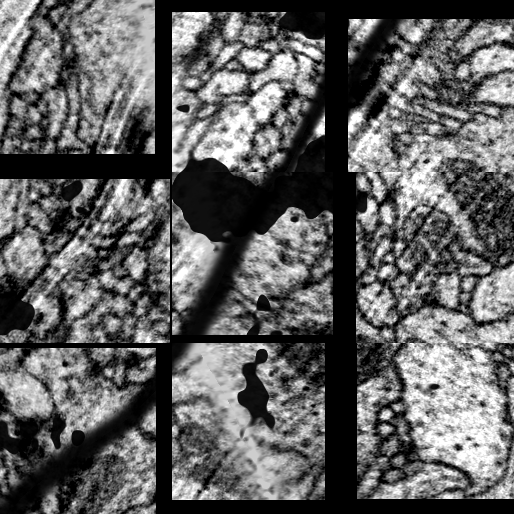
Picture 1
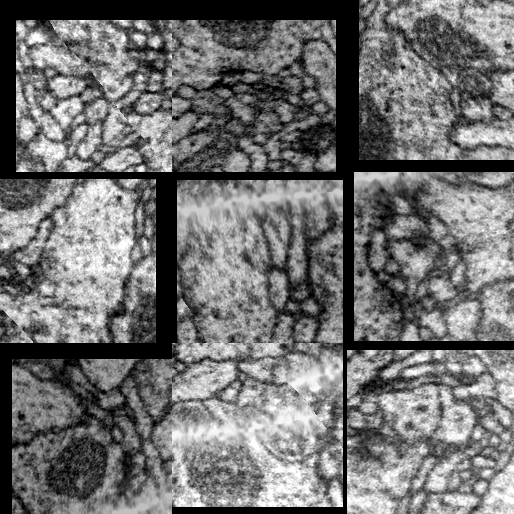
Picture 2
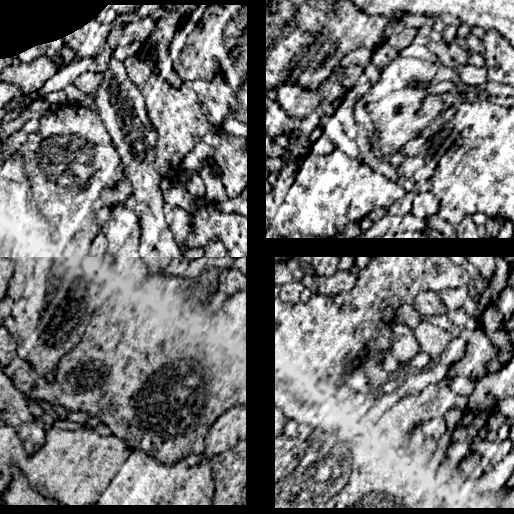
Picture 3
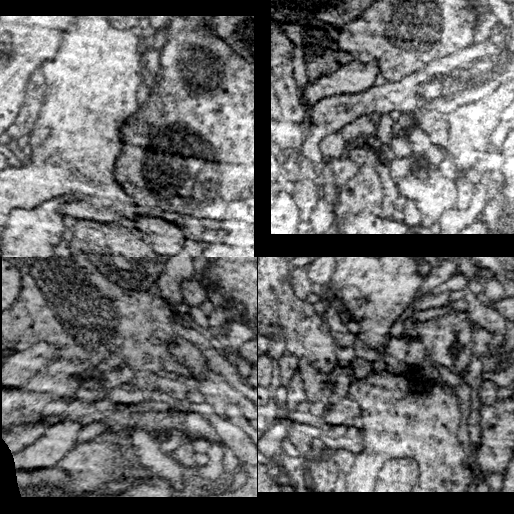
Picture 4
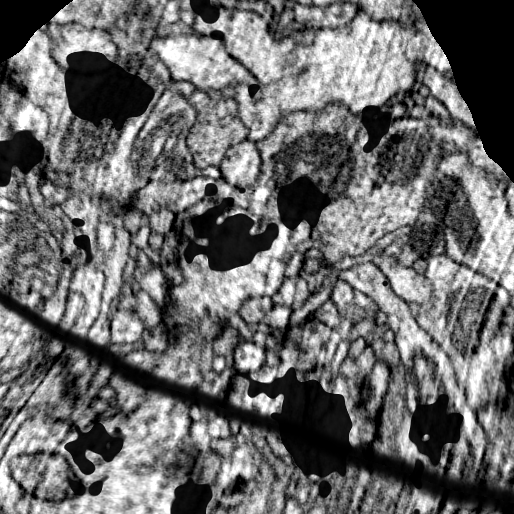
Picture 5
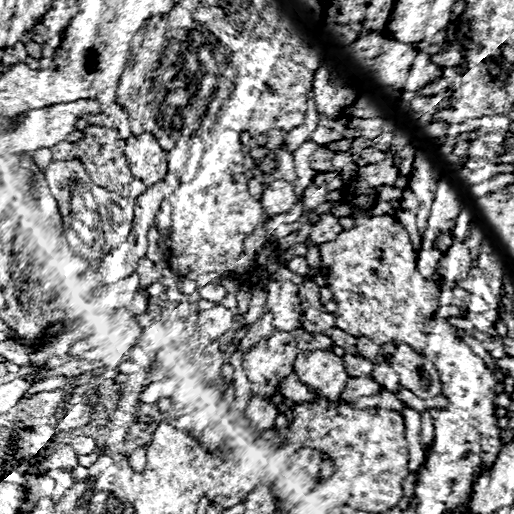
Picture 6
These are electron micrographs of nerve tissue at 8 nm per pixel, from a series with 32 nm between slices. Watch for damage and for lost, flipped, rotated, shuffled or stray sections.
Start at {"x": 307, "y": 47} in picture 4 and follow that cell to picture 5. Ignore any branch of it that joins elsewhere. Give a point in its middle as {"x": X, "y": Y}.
{"x": 425, "y": 241}

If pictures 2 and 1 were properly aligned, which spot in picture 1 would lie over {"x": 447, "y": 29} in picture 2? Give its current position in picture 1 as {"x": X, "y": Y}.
{"x": 233, "y": 488}

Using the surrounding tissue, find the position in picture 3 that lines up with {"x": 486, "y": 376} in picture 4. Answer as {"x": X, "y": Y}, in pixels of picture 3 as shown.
{"x": 456, "y": 75}

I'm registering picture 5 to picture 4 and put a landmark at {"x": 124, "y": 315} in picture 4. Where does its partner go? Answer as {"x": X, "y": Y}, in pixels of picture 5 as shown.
{"x": 105, "y": 167}

